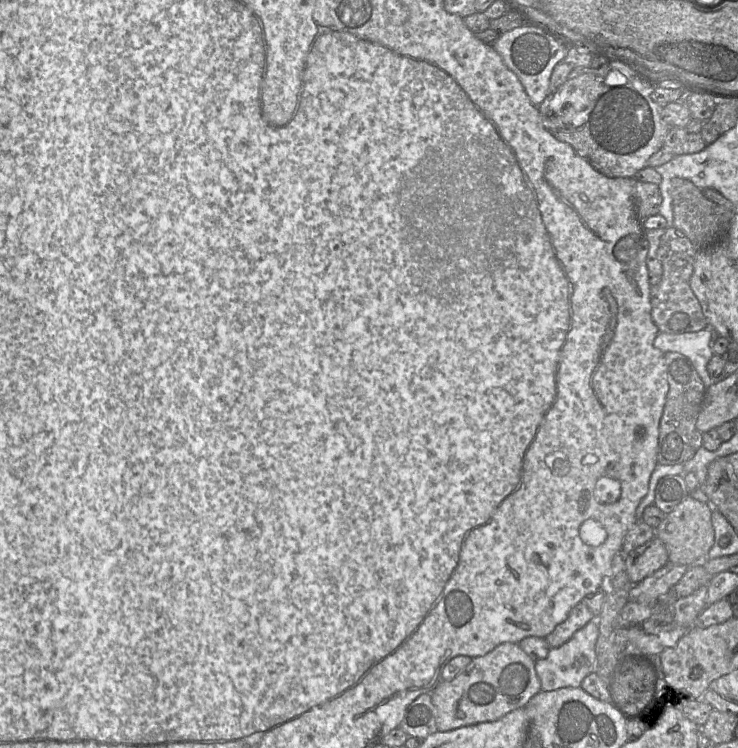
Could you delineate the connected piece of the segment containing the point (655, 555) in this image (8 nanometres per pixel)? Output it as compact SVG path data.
M656 535L644 545L625 554L627 576L632 585L638 584L667 563L668 552Z

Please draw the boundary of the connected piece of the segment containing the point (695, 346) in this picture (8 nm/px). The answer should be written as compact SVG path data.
M707 327L698 332L669 334L659 332L654 340L654 346L664 353L678 352L686 356L695 367L706 389L719 382L719 377L712 377L707 370L707 364L714 355L710 341L713 330Z

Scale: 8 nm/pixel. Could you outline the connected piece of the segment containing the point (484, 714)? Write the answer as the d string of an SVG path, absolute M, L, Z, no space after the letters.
M517 643L500 644L485 655L472 658L454 679L440 681L432 690L431 698L435 707L437 730L446 732L463 726L496 721L513 710L524 708L540 691L541 684L535 670L535 661Z

